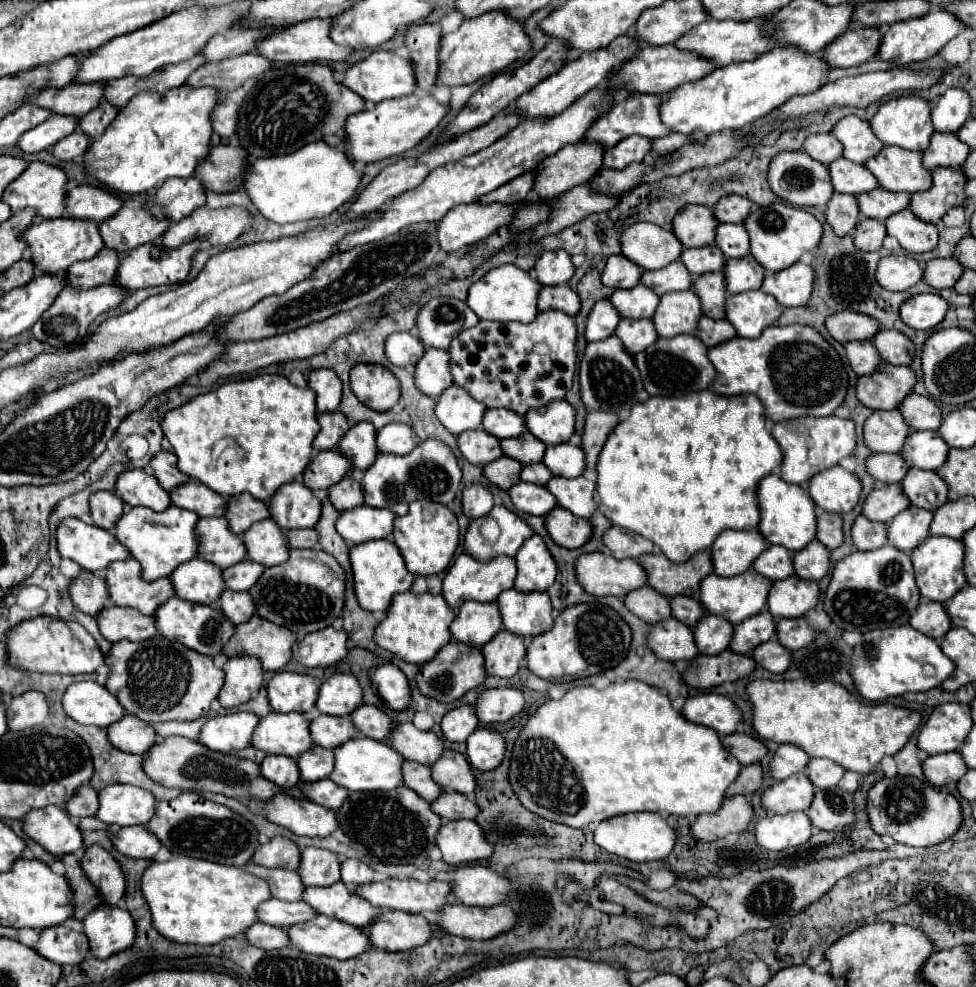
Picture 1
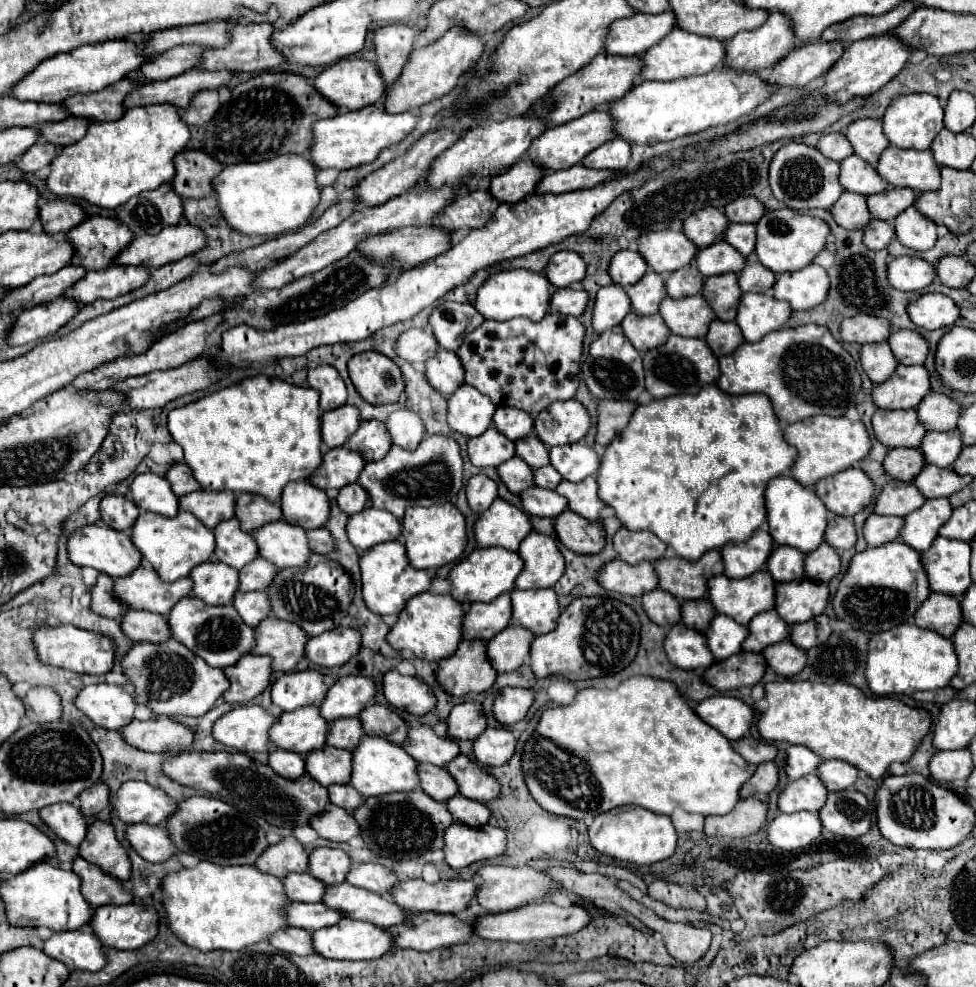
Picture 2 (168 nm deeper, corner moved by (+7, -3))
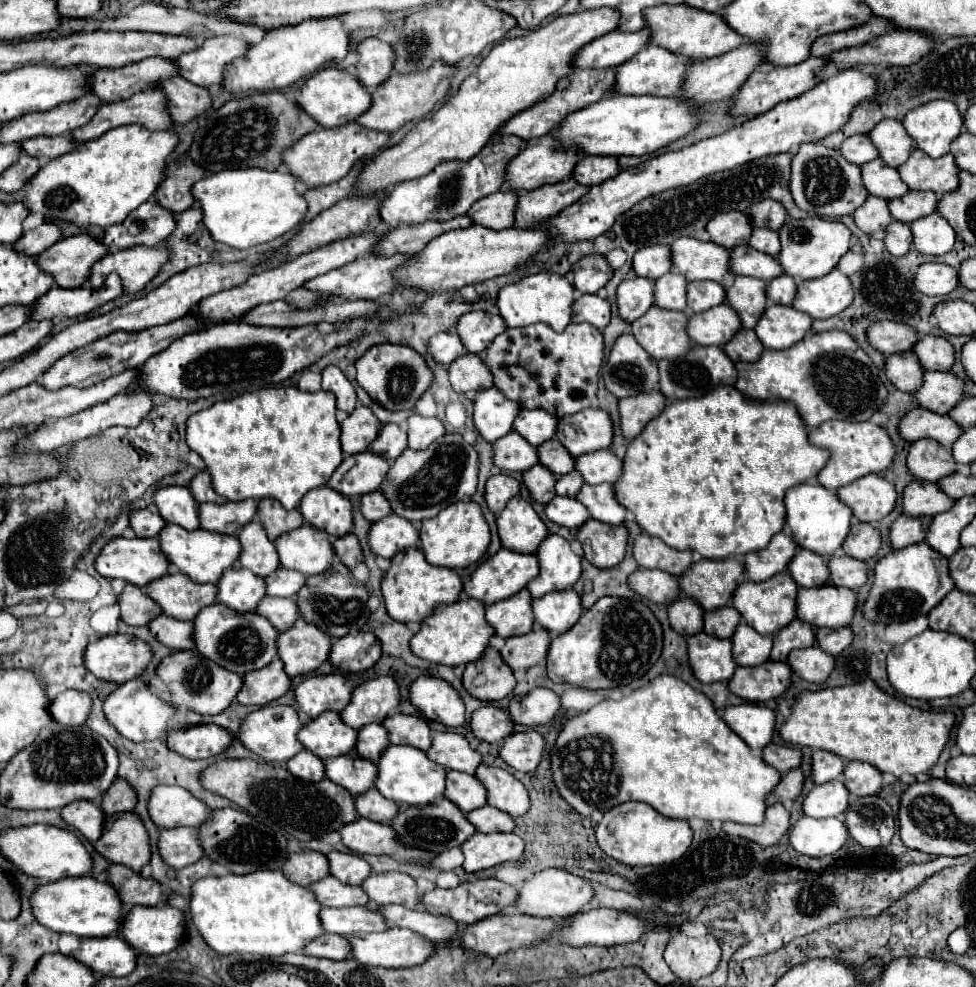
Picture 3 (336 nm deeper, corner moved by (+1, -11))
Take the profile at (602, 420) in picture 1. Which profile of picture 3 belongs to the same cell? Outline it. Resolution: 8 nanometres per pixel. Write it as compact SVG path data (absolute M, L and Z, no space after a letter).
M654 389L650 393L640 393L636 397L620 399L618 401L618 413L620 413L620 429L624 439L632 441L648 421L658 417L664 409L664 395Z

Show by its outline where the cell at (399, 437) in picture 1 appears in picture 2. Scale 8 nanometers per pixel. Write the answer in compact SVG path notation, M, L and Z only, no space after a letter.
M398 409L398 411L394 411L388 417L386 427L390 431L392 443L402 447L402 449L408 449L408 451L416 449L420 445L420 441L424 439L424 435L426 435L424 421L412 409Z

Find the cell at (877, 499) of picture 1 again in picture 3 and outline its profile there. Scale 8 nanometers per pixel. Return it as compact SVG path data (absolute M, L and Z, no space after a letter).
M910 481L902 495L902 511L908 517L934 517L936 513L942 513L950 509L954 499L946 497L936 483L924 483Z

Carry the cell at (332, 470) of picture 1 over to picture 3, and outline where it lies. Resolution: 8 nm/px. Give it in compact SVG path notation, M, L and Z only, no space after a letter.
M370 451L356 453L344 459L344 463L334 471L328 487L342 493L344 497L366 495L380 487L388 469L390 465L384 457Z

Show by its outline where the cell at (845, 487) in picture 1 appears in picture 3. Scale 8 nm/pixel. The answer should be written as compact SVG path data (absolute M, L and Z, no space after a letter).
M866 475L838 489L838 499L848 505L858 521L878 523L896 503L896 491L890 481L880 475Z

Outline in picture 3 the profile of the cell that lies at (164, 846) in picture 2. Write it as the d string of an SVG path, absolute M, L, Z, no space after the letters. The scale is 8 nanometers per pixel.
M176 827L176 829L160 829L158 837L158 853L166 865L172 869L182 869L186 865L196 863L204 851L198 843L196 827Z

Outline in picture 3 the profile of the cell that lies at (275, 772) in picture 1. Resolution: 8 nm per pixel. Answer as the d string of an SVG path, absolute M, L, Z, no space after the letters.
M310 751L296 753L286 765L288 765L288 771L294 773L294 777L302 777L304 781L324 779L324 761Z

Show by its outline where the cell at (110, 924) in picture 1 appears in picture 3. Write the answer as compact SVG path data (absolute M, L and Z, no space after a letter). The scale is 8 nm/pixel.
M170 905L132 907L120 923L120 935L138 953L162 955L176 949L184 935L184 917Z

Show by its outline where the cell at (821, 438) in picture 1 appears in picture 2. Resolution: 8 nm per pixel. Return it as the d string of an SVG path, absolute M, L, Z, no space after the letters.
M814 415L804 421L788 425L784 429L784 435L786 441L798 449L798 459L790 475L808 487L814 487L820 479L846 471L848 467L852 467L852 463L862 461L872 447L866 425L862 421L848 421L846 417Z

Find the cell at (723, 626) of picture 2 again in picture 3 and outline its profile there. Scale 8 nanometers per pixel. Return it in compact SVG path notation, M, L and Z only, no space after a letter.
M740 621L738 629L734 631L734 637L732 637L732 657L734 657L736 665L742 665L742 667L760 665L760 663L768 661L770 649L772 649L770 635L760 635L750 625Z

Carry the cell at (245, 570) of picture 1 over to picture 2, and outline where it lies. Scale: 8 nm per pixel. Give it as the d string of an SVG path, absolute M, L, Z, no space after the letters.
M258 557L240 569L240 591L264 591L276 577L278 567Z

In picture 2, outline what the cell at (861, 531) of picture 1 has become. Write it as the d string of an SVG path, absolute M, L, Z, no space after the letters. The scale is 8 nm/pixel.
M870 515L864 525L864 539L870 547L878 547L900 539L902 527L904 527L904 517L900 519L886 515Z

